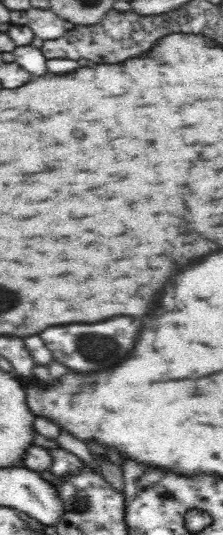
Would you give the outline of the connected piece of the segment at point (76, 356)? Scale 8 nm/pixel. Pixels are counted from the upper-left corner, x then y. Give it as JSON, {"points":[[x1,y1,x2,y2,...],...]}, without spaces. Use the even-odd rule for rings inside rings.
{"points":[[116,317,112,321,102,323,70,323,70,325,54,325,40,333,40,339,46,343,46,347,52,351,54,361,68,367,72,373,84,375,84,373,96,373,104,369,112,369,120,365,124,359,128,359,132,347,140,341,140,333,144,329,144,323,130,317]]}

